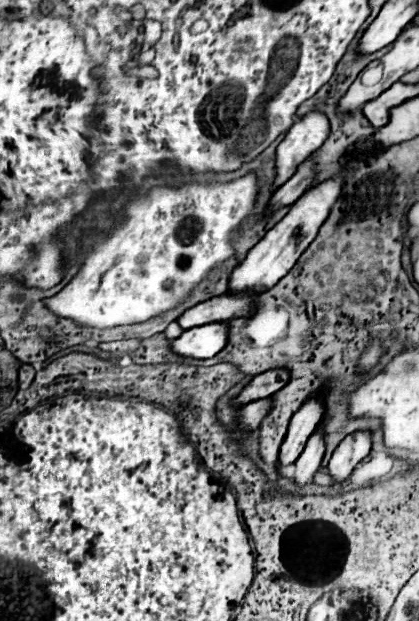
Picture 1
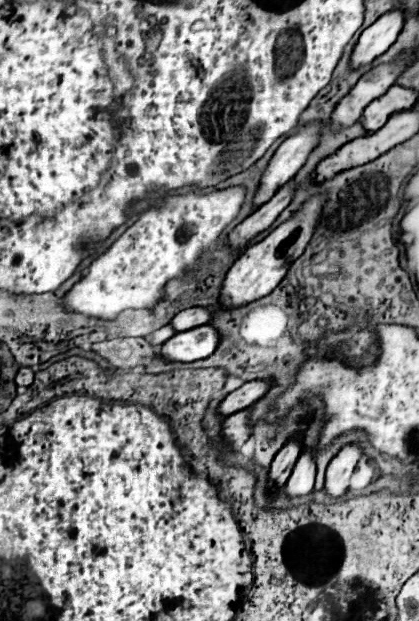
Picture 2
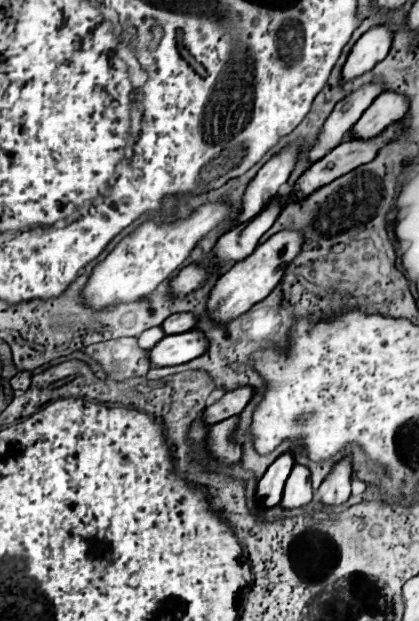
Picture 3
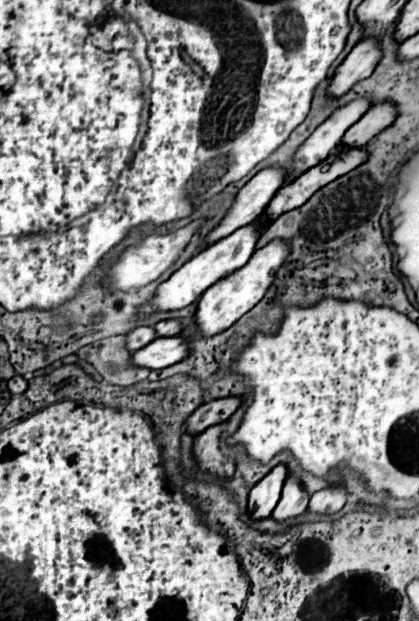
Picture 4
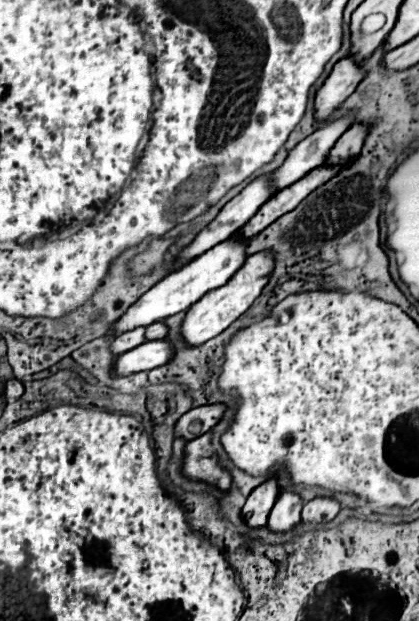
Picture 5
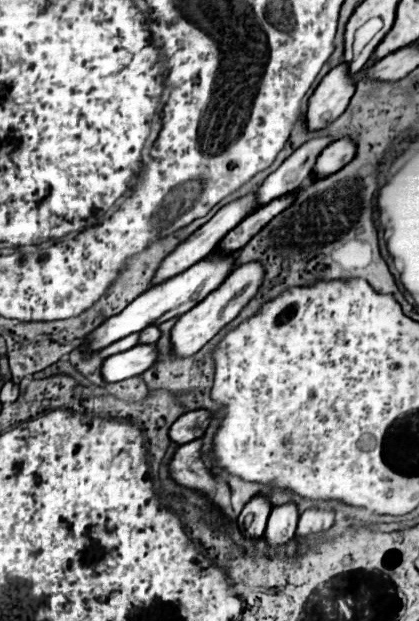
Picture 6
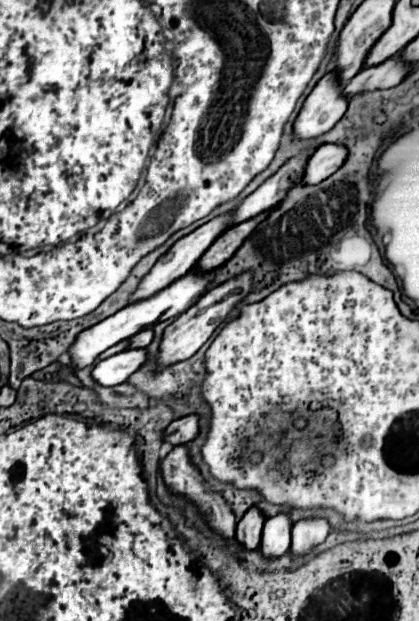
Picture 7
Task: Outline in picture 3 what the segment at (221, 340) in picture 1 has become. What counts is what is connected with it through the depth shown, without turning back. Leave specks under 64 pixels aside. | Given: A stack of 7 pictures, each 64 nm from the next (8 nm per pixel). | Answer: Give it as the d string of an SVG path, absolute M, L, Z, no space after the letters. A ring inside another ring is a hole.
M190 330L166 336L150 350L152 366L178 366L202 356L208 348L208 338L202 330Z

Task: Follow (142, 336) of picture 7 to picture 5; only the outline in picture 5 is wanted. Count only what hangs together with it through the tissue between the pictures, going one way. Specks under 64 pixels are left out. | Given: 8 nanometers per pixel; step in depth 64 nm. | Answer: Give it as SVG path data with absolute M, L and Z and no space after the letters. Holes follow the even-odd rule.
M154 322L152 326L146 328L146 338L148 340L160 340L160 338L166 338L168 332L170 332L170 328L164 322Z

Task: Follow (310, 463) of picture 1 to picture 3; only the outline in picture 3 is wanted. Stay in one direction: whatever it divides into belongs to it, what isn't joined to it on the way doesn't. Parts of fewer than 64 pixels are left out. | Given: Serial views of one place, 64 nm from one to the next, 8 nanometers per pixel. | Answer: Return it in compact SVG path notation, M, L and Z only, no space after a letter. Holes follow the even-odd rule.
M296 464L286 480L282 494L282 508L302 508L312 500L312 484L310 484L310 468L304 464Z

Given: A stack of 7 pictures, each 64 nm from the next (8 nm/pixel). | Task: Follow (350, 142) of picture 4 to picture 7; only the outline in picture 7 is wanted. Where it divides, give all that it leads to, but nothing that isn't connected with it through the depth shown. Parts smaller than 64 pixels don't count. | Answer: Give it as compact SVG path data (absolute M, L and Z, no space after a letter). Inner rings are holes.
M324 144L316 150L316 154L310 158L306 174L302 178L302 186L322 182L324 178L332 176L348 158L348 148L342 144Z

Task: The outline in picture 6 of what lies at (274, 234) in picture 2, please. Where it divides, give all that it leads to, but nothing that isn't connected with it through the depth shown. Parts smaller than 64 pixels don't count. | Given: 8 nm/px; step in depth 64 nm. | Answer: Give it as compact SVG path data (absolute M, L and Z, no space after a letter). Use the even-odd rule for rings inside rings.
M246 262L244 266L236 268L220 286L220 290L214 290L212 294L208 294L208 298L204 298L204 302L198 302L198 306L178 318L176 326L172 328L172 350L178 356L190 356L198 352L210 338L214 338L226 324L230 324L242 312L242 308L256 296L262 278L264 266L260 266L260 262Z

